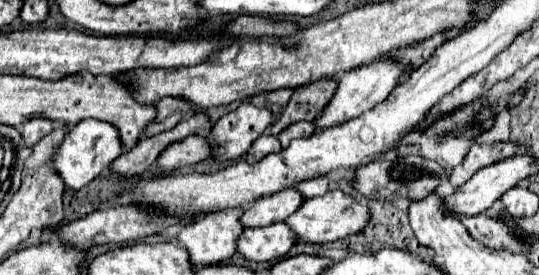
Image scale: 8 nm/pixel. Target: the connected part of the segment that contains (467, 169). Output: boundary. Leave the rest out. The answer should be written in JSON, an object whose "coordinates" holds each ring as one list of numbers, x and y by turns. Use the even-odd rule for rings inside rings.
{"coordinates":[[474,142,470,152,466,154,464,162,460,166,456,166,450,174,452,188,462,186,466,180,470,180,470,176,474,176,476,170,480,170,484,166,490,166,490,164,496,164,502,158,514,156,518,150,520,150,520,146,512,144,512,142,492,142,492,144]]}

